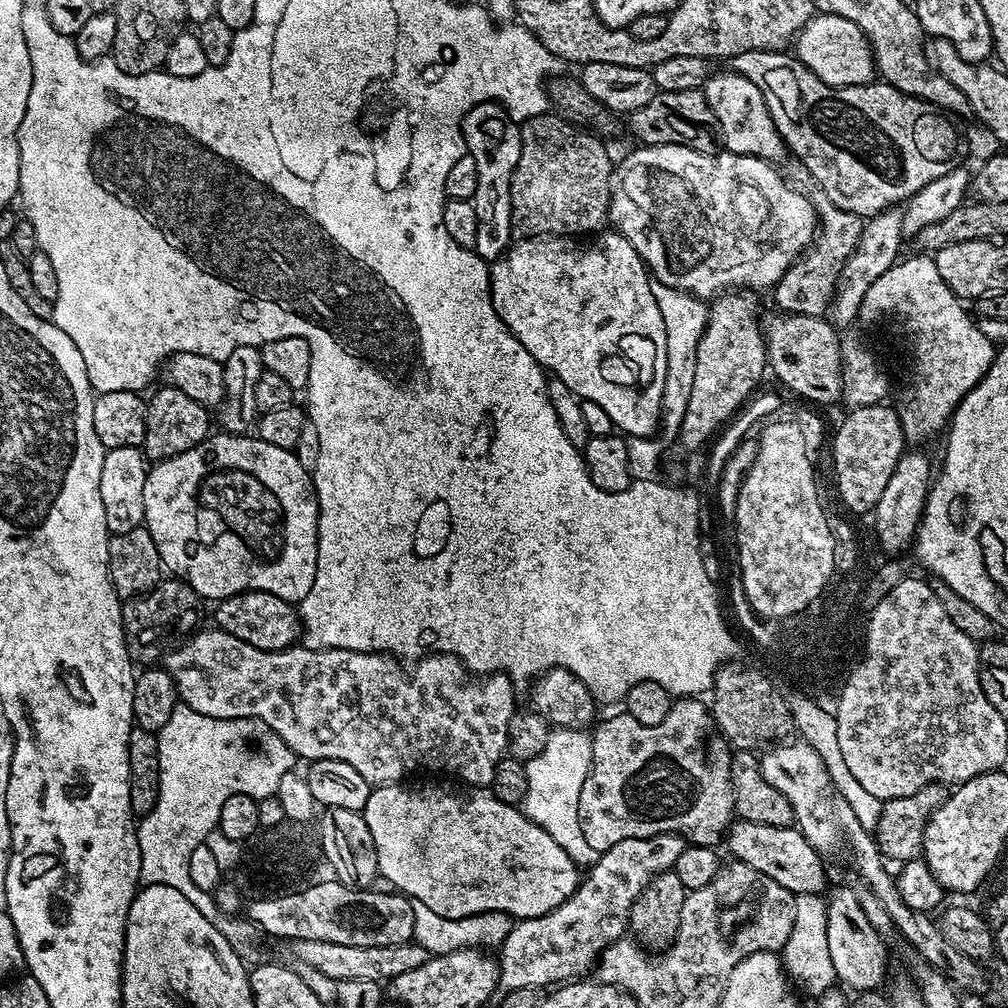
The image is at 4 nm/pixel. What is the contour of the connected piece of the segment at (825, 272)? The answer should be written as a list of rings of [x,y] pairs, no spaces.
[[[821,207],[818,212],[818,231],[807,252],[792,263],[774,285],[777,309],[807,316],[824,316],[832,306],[836,285],[843,274],[843,267],[858,246],[865,221],[842,208]]]

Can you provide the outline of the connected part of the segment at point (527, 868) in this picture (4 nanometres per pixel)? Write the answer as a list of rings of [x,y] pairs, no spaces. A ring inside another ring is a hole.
[[[412,782],[373,787],[362,813],[370,826],[370,838],[374,838],[379,875],[385,876],[395,891],[451,920],[483,912],[505,912],[517,921],[538,918],[574,895],[582,872],[570,854],[542,826],[530,822],[517,805],[499,800],[491,787],[408,783]]]

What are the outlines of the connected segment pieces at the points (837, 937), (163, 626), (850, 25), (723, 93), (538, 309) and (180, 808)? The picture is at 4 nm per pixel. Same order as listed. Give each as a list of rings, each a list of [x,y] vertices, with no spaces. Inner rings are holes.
[[[850,887],[831,889],[832,896],[827,897],[828,913],[826,914],[826,939],[830,945],[830,959],[834,962],[836,979],[842,985],[849,984],[855,990],[876,990],[881,987],[880,983],[889,975],[888,954],[884,946],[885,937],[874,926],[870,926],[870,918],[866,918],[866,913],[862,911],[862,906],[858,902],[855,891]]]
[[[164,578],[142,596],[123,601],[124,641],[128,643],[128,655],[140,666],[152,666],[173,647],[177,638],[189,635],[192,623],[200,616],[202,598],[186,581]],[[175,636],[180,636],[176,637]]]
[[[813,15],[812,21],[796,37],[794,52],[815,76],[822,78],[822,82],[831,88],[871,84],[878,76],[876,58],[867,36],[857,24],[841,16]]]
[[[731,70],[709,75],[702,89],[706,102],[710,102],[710,110],[720,123],[720,139],[723,147],[734,154],[742,154],[745,158],[756,156],[760,160],[780,162],[786,155],[786,145],[778,134],[774,118],[768,109],[766,97],[762,90],[750,78]]]
[[[608,230],[605,236],[598,237],[589,248],[580,248],[576,252],[576,244],[575,239],[567,236],[533,236],[517,239],[490,268],[494,310],[504,319],[504,325],[514,334],[514,338],[518,338],[518,342],[522,342],[522,346],[526,346],[528,353],[540,363],[541,368],[551,375],[553,372],[557,376],[555,379],[566,385],[573,396],[581,401],[590,400],[602,406],[621,433],[629,437],[655,437],[661,423],[663,390],[667,386],[667,328],[663,324],[662,310],[655,301],[653,277],[638,250],[634,250],[632,243],[615,230]]]
[[[177,706],[174,714],[170,714],[170,722],[162,726],[156,741],[160,767],[158,802],[149,812],[143,813],[136,830],[140,847],[141,881],[145,885],[174,886],[174,890],[185,896],[204,917],[219,925],[222,938],[230,943],[230,948],[238,954],[240,960],[246,964],[261,963],[264,958],[260,954],[261,929],[255,921],[222,913],[218,910],[211,892],[203,892],[198,890],[198,886],[194,886],[194,881],[190,879],[190,854],[194,854],[194,850],[211,832],[217,831],[222,802],[226,802],[230,794],[246,794],[257,801],[276,795],[278,782],[288,772],[293,771],[295,764],[292,763],[297,763],[298,757],[295,752],[289,750],[286,742],[282,742],[282,738],[278,738],[278,734],[274,734],[274,730],[270,730],[270,726],[266,726],[260,720],[219,720],[203,716],[183,706]]]

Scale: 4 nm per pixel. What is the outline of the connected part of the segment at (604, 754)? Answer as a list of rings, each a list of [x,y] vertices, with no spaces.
[[[676,698],[672,701],[670,714],[658,726],[642,726],[627,714],[612,716],[609,720],[601,719],[595,725],[596,732],[591,733],[592,737],[592,769],[582,786],[582,794],[578,798],[578,822],[582,822],[582,834],[586,837],[586,842],[598,854],[610,850],[612,846],[627,839],[650,838],[652,835],[666,834],[672,832],[674,835],[683,837],[688,844],[701,844],[707,848],[719,845],[725,839],[726,833],[734,823],[736,816],[736,803],[734,802],[734,786],[732,785],[732,752],[729,745],[723,739],[715,738],[708,744],[708,756],[704,753],[704,739],[708,736],[708,727],[713,727],[714,721],[707,703],[703,704],[700,698]]]

